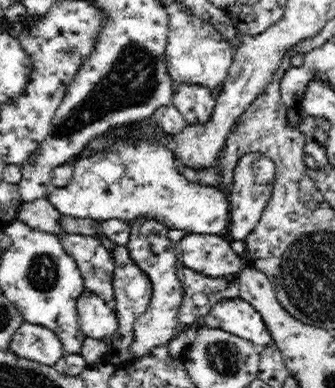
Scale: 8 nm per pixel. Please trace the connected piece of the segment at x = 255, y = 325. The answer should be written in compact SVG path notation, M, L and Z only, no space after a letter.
M238 296L217 301L205 314L203 327L221 328L249 340L259 349L273 344L260 312Z

